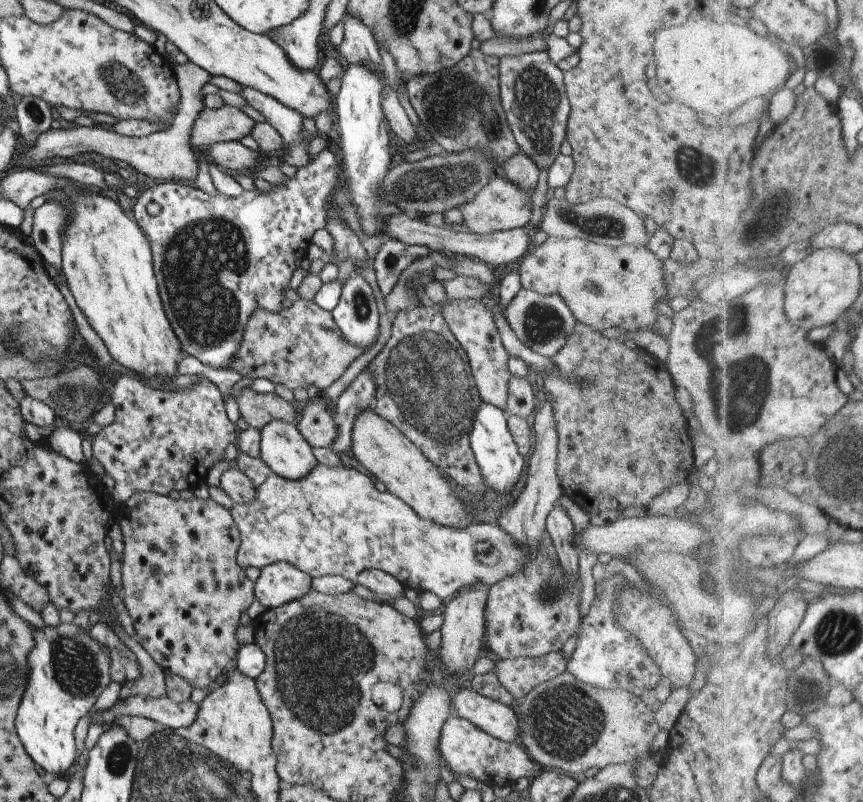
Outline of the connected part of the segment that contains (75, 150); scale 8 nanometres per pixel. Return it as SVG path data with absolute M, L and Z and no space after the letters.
M191 62L183 65L177 64L176 67L171 64L171 68L178 84L180 99L178 110L172 116L166 129L142 137L126 137L103 125L49 128L37 136L36 141L30 145L25 147L24 144L20 159L21 164L33 166L33 164L47 162L51 158L71 159L71 156L75 156L75 154L85 154L85 152L95 154L97 152L103 158L112 158L114 161L123 160L134 169L138 177L145 177L148 181L175 181L193 184L195 176L197 176L197 150L190 145L190 132L195 117L198 115L197 112L204 108L200 90L205 83L209 82L210 74Z

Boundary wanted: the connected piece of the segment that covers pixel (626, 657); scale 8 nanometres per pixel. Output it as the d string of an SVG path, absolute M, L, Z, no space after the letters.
M615 575L601 584L595 584L595 598L581 622L579 636L565 671L591 686L622 688L639 696L644 688L654 688L661 674L649 647L640 643L630 632L619 628L611 614L616 592L623 583L623 577Z

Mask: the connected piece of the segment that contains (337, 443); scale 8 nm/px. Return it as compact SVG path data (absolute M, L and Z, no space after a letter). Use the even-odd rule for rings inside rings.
M364 368L340 394L333 407L332 419L337 432L330 446L331 452L345 452L350 444L350 432L354 416L361 410L372 406L375 385L372 376Z

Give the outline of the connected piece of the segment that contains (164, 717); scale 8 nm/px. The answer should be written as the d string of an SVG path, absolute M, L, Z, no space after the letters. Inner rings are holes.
M121 694L109 709L93 713L90 717L90 724L111 725L119 717L143 717L153 722L159 722L159 724L163 724L168 730L172 731L179 727L189 727L195 720L197 709L198 704L191 703L188 700L173 702L166 694L157 698L143 697L141 695L128 695L125 697Z

